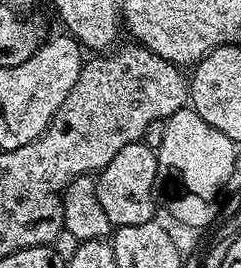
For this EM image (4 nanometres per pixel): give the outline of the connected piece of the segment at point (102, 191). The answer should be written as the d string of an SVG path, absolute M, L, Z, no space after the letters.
M142 142L122 146L114 158L98 174L96 180L98 202L102 202L102 210L106 210L106 218L114 226L138 226L142 222L153 219L157 214L158 177L156 174L156 154Z

